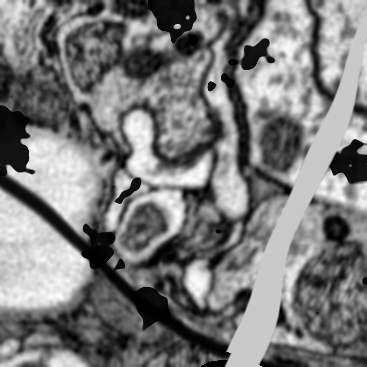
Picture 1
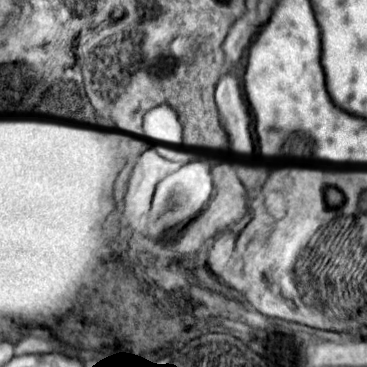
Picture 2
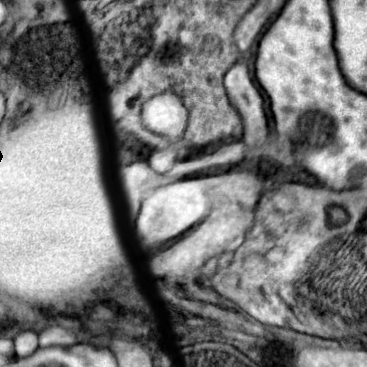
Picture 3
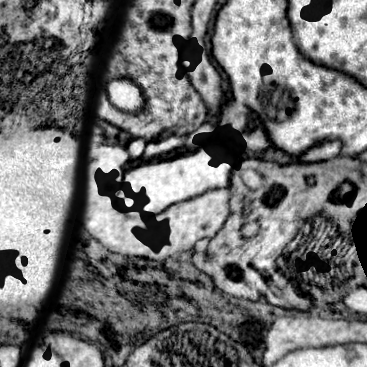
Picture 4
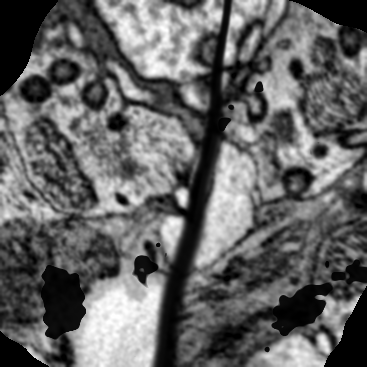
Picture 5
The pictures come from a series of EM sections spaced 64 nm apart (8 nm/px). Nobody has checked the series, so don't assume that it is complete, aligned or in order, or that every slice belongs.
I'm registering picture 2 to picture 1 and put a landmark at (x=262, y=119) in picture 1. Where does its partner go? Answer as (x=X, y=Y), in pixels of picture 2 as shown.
(x=273, y=133)

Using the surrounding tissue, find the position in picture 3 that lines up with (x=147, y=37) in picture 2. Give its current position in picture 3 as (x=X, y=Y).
(x=154, y=22)

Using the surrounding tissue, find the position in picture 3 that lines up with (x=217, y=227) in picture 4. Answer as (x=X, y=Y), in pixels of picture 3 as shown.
(x=240, y=251)

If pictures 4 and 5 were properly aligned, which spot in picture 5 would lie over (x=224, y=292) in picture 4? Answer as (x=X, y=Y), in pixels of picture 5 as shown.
(x=310, y=198)

